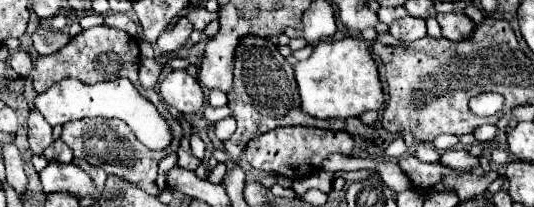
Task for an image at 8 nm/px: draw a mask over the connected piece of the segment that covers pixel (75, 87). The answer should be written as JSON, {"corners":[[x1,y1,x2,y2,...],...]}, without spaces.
{"corners":[[67,78,51,86,47,92,39,94,35,98,35,108,43,114,43,118,51,126,63,126,71,120,97,118,97,116,117,118,117,120,123,120,135,132,139,142,143,142,151,150,161,150,171,142,171,130,167,122,159,116,155,106,135,90,135,86,127,78,115,78,109,82,91,84,91,86,81,84,75,78]]}

